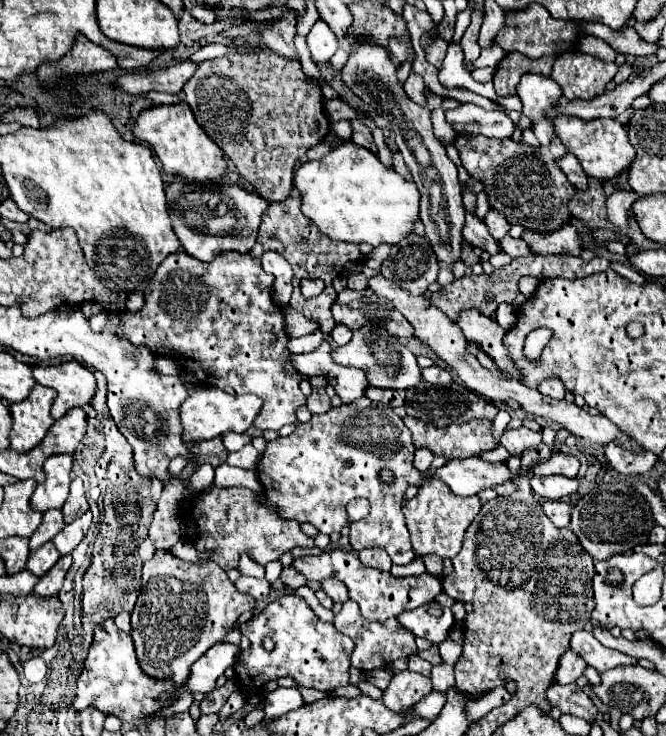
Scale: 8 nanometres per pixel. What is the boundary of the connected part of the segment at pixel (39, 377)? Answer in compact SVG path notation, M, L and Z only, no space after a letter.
M67 361L61 365L39 365L33 369L33 377L39 385L53 387L57 391L51 407L53 419L63 417L73 407L91 403L97 389L93 373L77 361Z

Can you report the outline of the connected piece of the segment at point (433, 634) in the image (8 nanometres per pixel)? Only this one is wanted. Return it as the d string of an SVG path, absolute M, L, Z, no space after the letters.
M437 603L421 605L421 609L401 613L397 621L401 623L401 627L409 629L415 637L425 637L431 643L445 641L449 635L449 629L455 623L451 609L441 607Z

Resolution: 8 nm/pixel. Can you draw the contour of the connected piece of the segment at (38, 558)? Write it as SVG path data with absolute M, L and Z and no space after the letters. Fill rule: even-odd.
M49 541L45 545L41 545L37 551L31 551L29 559L27 559L27 569L37 575L37 577L43 577L59 559L59 551L55 549L55 545Z

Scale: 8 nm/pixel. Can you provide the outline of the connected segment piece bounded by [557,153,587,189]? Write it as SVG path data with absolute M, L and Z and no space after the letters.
M565 153L565 157L557 159L557 167L567 175L567 179L573 183L573 187L587 189L587 175L583 173L577 157L573 157L571 153Z

